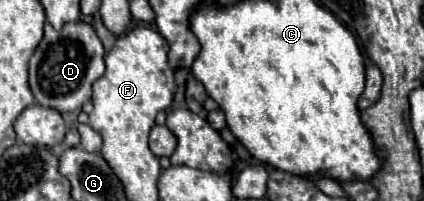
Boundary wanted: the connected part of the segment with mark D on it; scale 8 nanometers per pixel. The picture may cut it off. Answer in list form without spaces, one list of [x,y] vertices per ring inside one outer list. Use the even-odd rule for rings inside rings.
[[[66,24],[62,30],[44,26],[44,38],[30,58],[30,90],[34,100],[44,106],[64,112],[80,110],[90,100],[92,82],[104,74],[104,46],[90,24]]]

